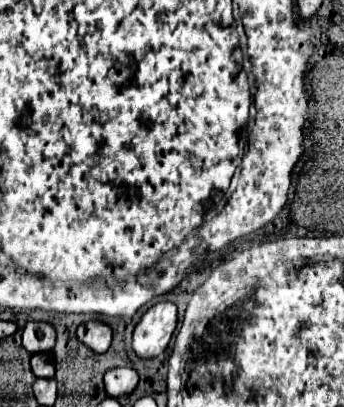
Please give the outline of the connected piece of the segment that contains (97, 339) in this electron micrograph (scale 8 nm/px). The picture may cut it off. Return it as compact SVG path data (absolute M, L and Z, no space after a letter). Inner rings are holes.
M90 321L86 323L86 333L78 333L78 339L94 353L106 353L112 341L112 331L100 321Z

